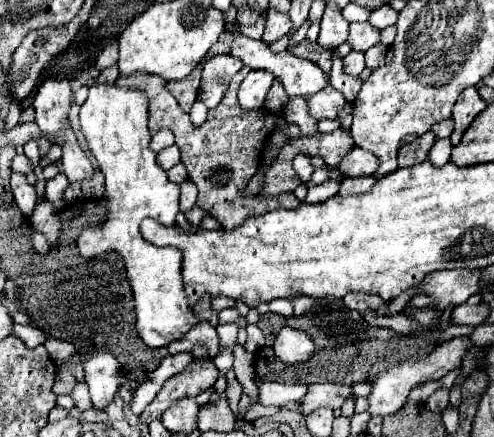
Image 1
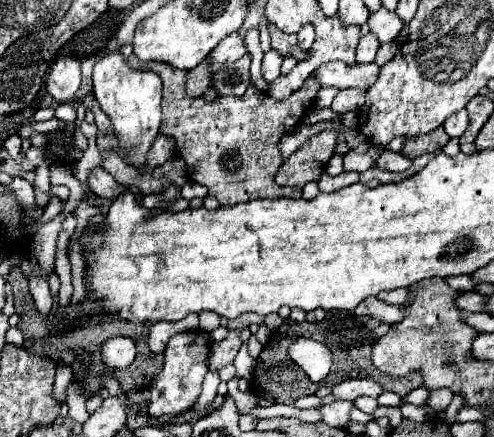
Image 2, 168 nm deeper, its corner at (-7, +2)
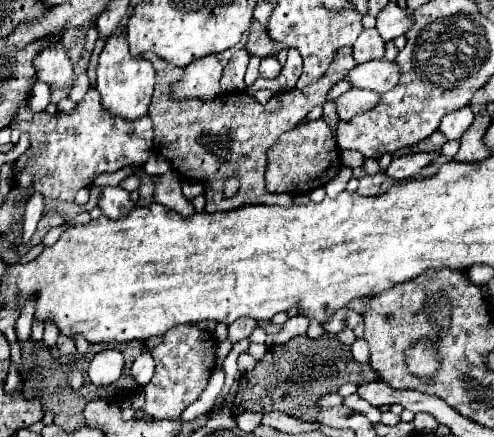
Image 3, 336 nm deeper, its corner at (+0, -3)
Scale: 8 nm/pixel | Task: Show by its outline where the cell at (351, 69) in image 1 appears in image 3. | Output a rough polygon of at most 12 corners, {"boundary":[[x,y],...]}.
{"boundary":[[364,29],[352,47],[356,63],[384,57],[376,29]]}

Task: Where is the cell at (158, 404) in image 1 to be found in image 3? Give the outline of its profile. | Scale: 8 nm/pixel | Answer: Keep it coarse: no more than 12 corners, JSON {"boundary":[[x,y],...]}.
{"boundary":[[248,317],[228,327],[232,345],[252,333],[258,321]]}

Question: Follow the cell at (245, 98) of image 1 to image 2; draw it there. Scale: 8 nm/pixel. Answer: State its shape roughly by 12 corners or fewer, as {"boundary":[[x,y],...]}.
{"boundary":[[277,50],[265,52],[263,78],[273,82],[281,72],[283,56]]}

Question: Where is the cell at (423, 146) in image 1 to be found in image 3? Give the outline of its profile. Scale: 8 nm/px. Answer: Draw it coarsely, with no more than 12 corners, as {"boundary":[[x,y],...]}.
{"boundary":[[434,131],[424,141],[398,149],[394,157],[408,153],[438,153],[446,143],[440,131]]}

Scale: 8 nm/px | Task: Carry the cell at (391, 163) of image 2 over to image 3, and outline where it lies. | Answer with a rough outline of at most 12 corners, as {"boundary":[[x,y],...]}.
{"boundary":[[412,153],[392,159],[390,179],[412,179],[438,155]]}

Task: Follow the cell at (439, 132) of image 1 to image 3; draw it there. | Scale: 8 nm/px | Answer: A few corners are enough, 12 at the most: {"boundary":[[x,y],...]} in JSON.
{"boundary":[[470,107],[442,117],[440,131],[458,141],[474,119]]}

